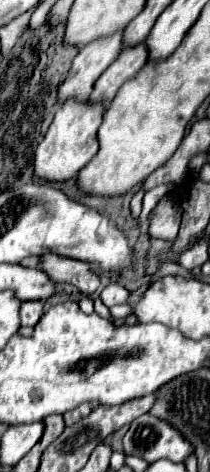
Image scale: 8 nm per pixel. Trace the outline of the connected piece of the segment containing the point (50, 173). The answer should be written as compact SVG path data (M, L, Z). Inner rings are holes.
M68 100L58 108L54 122L50 124L44 140L36 148L36 158L34 158L34 176L44 180L44 182L62 182L70 180L84 168L98 152L98 140L96 132L102 122L104 106L102 104L86 104L86 102L74 102Z

